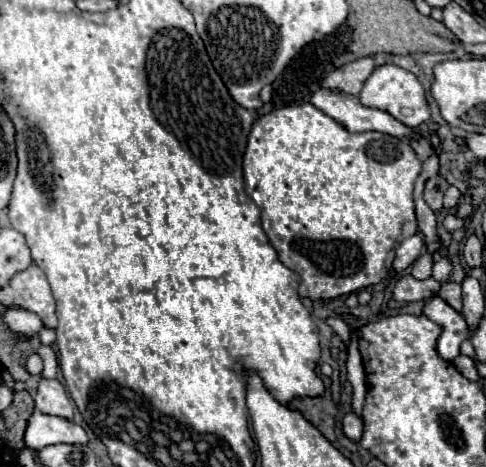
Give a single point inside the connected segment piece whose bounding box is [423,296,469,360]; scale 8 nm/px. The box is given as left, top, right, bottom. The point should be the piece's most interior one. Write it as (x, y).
(453, 328)

